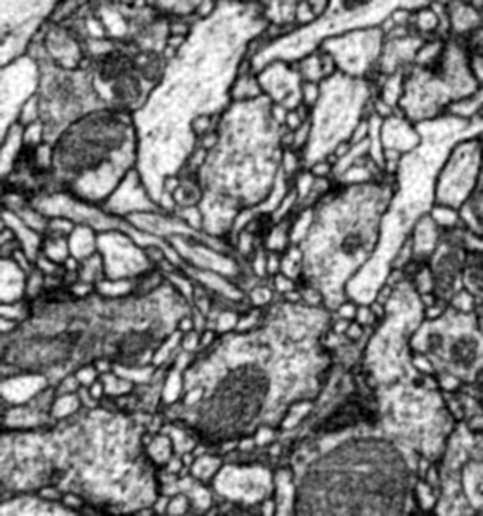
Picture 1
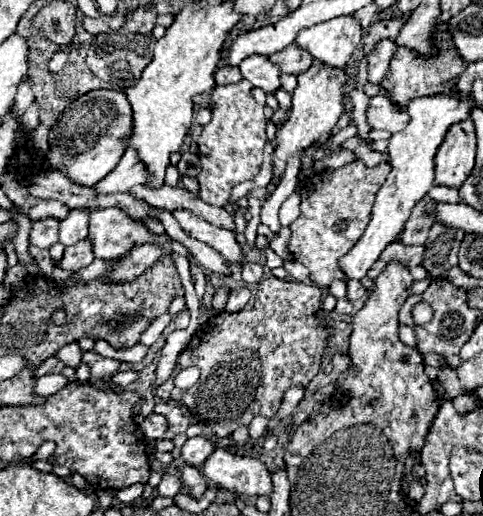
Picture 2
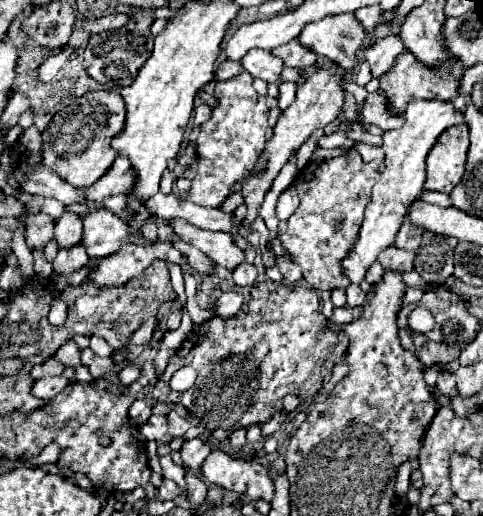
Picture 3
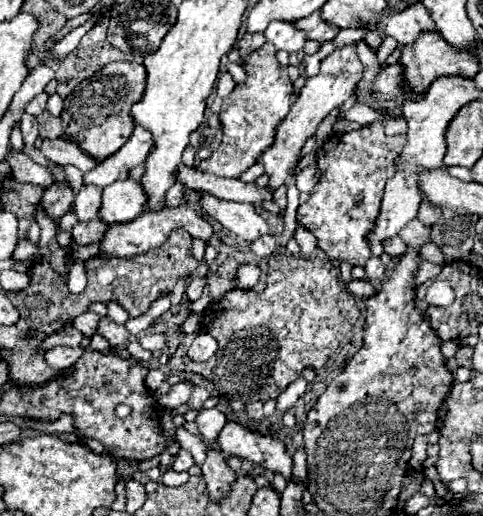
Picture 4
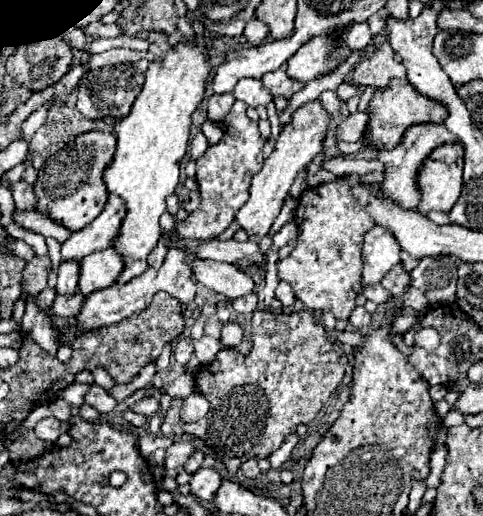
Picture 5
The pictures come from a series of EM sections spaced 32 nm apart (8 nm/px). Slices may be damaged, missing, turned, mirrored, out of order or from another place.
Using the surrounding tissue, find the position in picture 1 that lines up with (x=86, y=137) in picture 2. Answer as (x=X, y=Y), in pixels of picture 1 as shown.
(x=86, y=158)

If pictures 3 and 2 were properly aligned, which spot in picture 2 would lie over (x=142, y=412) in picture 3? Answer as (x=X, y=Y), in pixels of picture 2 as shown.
(x=142, y=411)

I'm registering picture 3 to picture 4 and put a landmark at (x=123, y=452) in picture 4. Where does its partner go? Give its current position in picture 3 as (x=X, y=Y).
(x=105, y=483)

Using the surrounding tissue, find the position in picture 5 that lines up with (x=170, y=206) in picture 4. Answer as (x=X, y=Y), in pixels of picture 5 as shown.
(x=152, y=270)

